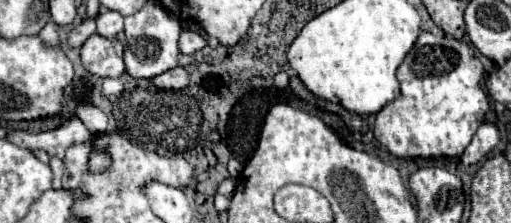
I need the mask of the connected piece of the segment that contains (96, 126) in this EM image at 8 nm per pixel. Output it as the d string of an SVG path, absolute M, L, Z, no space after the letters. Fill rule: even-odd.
M90 104L78 106L78 108L76 108L76 116L78 116L78 118L84 122L84 126L86 126L90 132L94 132L94 134L102 134L102 132L106 130L106 126L108 126L108 120L106 120L104 112L98 110L98 108L94 108L94 106L90 106Z

